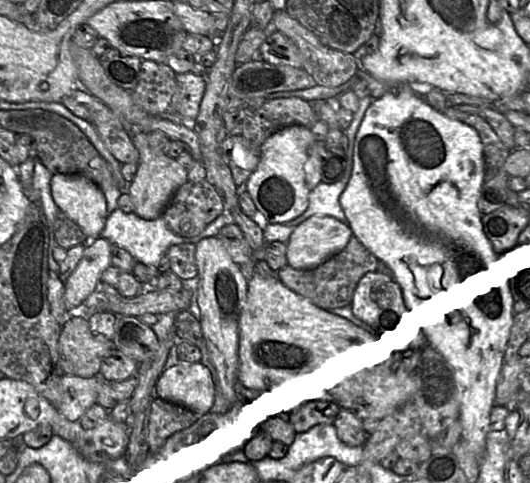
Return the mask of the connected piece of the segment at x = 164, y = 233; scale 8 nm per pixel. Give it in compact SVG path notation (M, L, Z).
M120 208L108 215L100 237L127 250L137 262L153 268L158 268L162 255L166 253L169 247L185 243L185 240L188 240L188 237L174 233L162 217L146 220L135 213L125 213Z

